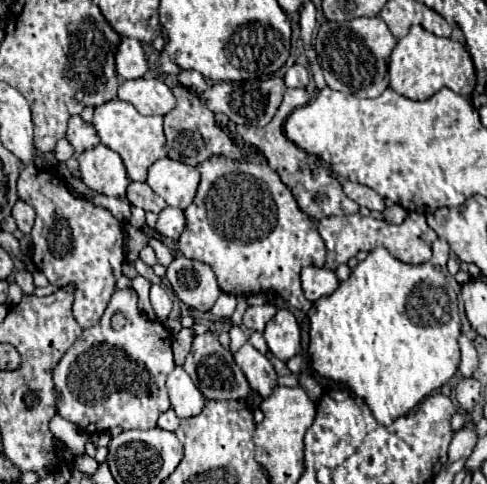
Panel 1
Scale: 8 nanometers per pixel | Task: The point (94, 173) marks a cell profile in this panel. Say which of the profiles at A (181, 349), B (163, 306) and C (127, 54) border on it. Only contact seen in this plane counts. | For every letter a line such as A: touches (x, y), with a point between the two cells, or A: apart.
A: apart
B: apart
C: apart

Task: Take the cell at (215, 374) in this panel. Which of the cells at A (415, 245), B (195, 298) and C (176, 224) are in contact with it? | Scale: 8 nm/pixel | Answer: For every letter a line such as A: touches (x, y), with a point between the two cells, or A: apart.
A: apart
B: apart
C: apart

